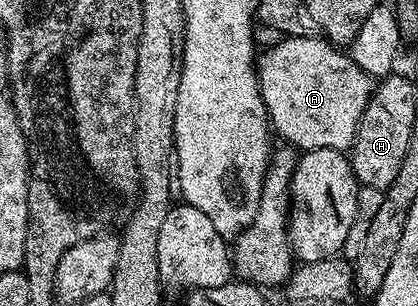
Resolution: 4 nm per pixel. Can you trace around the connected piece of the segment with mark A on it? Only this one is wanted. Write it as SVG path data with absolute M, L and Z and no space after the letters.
M317 37L286 38L283 42L276 43L263 58L261 55L256 62L258 86L262 89L262 99L271 127L277 135L279 133L288 141L285 143L302 152L320 148L346 152L354 144L362 113L370 102L376 82L368 72L361 70L351 60L345 49L339 48L325 37Z

